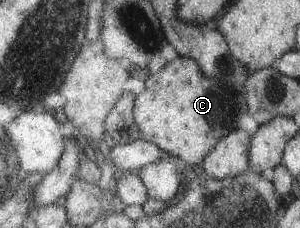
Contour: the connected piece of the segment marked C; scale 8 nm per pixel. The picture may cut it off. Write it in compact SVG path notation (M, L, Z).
M179 55L157 74L151 74L139 95L124 93L106 117L104 130L115 144L130 144L138 140L142 132L145 140L163 153L195 168L201 165L219 138L237 129L235 116L242 107L247 107L243 94L234 93L219 82L215 84L211 78L203 76L195 60Z

